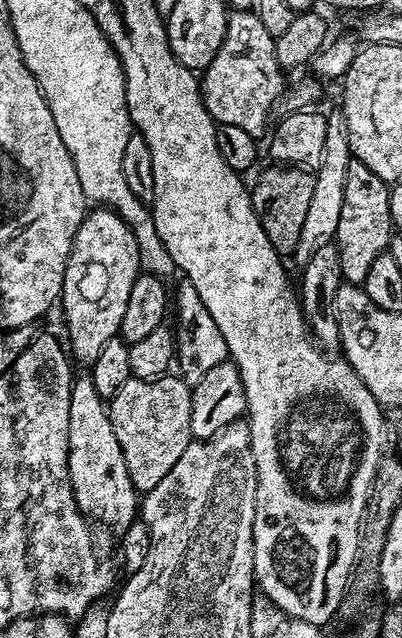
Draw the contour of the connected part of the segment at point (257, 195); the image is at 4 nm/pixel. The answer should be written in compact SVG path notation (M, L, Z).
M270 165L270 170L265 170L257 178L257 183L252 183L251 197L253 210L257 214L259 224L263 232L267 232L267 240L275 248L275 252L282 256L293 256L297 253L299 244L299 232L303 232L303 220L307 216L307 207L311 205L311 192L315 188L313 174L308 170L299 170L296 166Z

